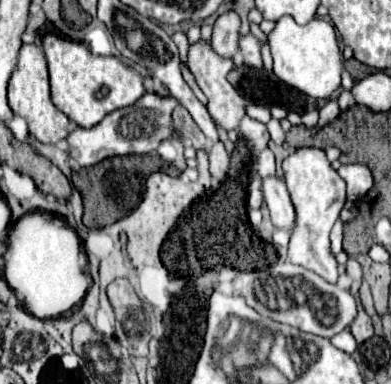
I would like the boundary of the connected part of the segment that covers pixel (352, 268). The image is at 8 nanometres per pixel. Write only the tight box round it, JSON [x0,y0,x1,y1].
[347,259,363,297]

